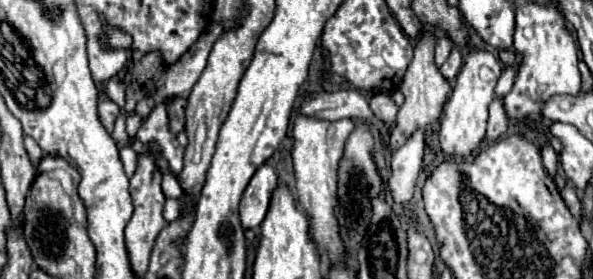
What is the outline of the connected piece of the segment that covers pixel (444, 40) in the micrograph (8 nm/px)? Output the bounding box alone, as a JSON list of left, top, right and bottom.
[436,36,452,66]

